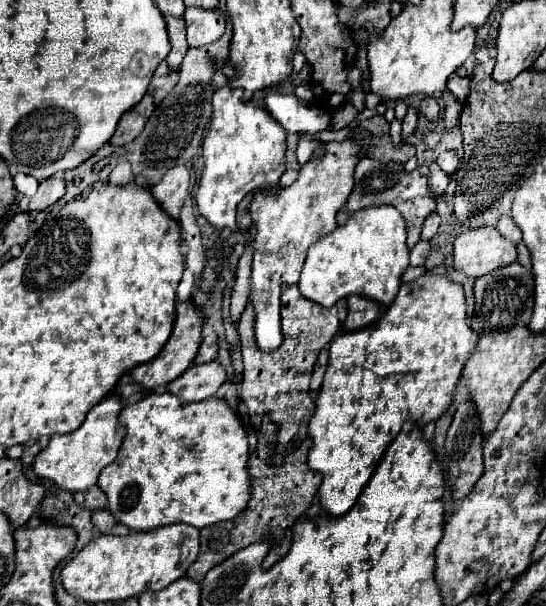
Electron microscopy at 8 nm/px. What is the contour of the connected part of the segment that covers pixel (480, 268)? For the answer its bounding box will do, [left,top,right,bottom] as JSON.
[454,228,516,280]

